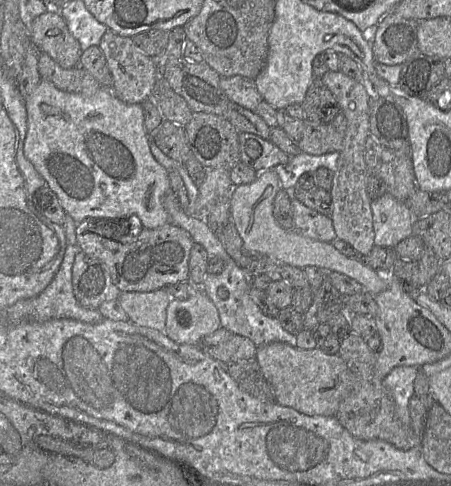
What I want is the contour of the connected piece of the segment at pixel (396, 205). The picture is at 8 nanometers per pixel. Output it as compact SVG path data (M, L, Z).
M386 192L371 201L373 216L374 244L386 248L395 246L414 234L416 217L406 202Z

